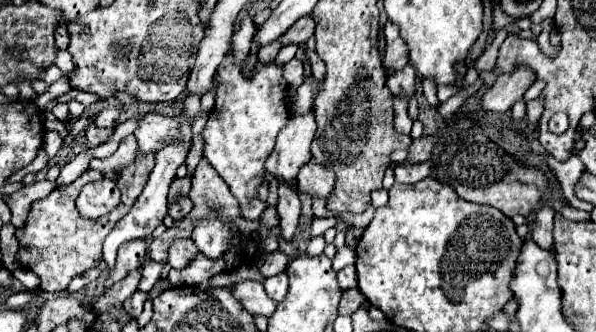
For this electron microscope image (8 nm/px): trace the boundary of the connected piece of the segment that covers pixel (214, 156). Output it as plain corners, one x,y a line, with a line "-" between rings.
228,53
218,67
216,107
210,113
210,119
202,131
206,141
204,157
228,183
230,191
242,207
242,217
248,221
258,221
260,213
266,207
266,203
256,197
260,183
264,181
264,161
272,153
276,135
290,119
290,113
284,105
288,85
282,77
282,65
258,63
252,79
242,77
242,65
244,63
236,65
232,55

